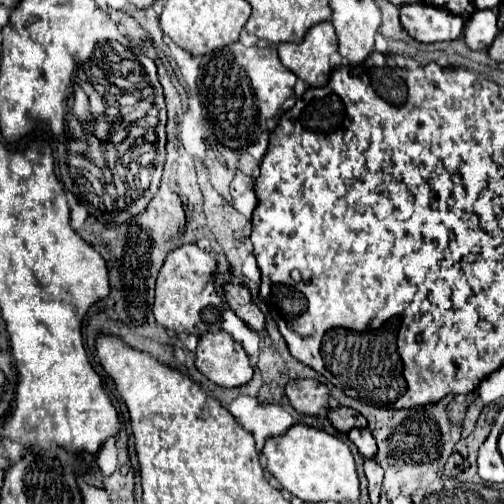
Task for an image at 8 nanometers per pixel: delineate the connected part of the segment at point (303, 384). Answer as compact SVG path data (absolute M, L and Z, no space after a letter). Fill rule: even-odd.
M312 378L292 380L286 384L286 396L298 412L312 416L312 414L318 414L320 410L328 408L330 390Z

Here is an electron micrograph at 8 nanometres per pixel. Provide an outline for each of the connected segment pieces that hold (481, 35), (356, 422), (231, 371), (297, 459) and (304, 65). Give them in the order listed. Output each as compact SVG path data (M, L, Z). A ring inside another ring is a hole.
M476 10L464 22L464 42L472 50L486 50L498 34L496 12L492 10Z
M338 406L338 408L328 408L328 418L332 422L332 426L338 430L338 432L350 432L352 428L364 428L366 426L366 418L352 410L352 408L346 408L346 406Z
M224 330L206 332L196 350L196 368L214 384L222 388L236 388L246 384L254 370L244 348Z
M296 424L286 434L268 438L262 452L266 456L268 472L302 502L348 502L358 500L360 496L360 480L350 448L324 430Z
M330 22L308 30L300 44L278 44L282 64L308 86L324 86L330 78L330 56L338 50L338 38Z

